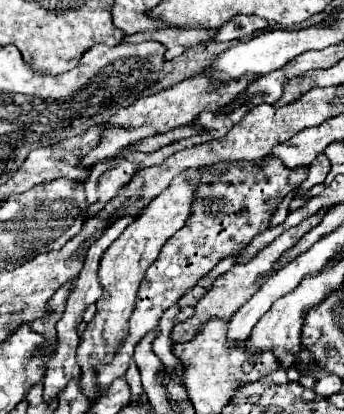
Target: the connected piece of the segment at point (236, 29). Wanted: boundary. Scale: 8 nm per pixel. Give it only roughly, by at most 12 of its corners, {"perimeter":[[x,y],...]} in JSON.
{"perimeter":[[236,16],[216,40],[246,40],[268,26],[258,16]]}

